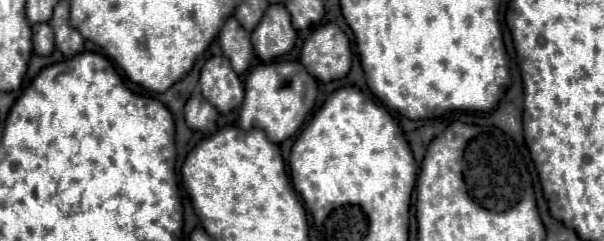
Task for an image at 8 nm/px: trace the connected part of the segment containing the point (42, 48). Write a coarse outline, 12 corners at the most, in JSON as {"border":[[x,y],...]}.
{"border":[[48,24],[32,26],[34,54],[52,54],[54,32]]}

